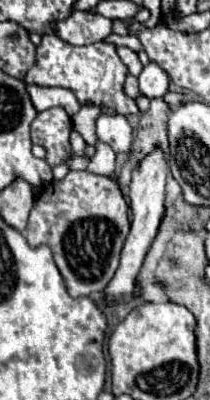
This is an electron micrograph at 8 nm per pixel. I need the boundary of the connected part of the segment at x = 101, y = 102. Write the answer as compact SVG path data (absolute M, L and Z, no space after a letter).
M43 35L41 45L37 45L37 63L27 71L25 83L35 83L43 87L65 87L75 93L81 105L91 103L109 115L137 115L139 109L135 99L125 95L125 75L127 67L115 53L115 45L91 43L83 47L69 45L55 35Z

